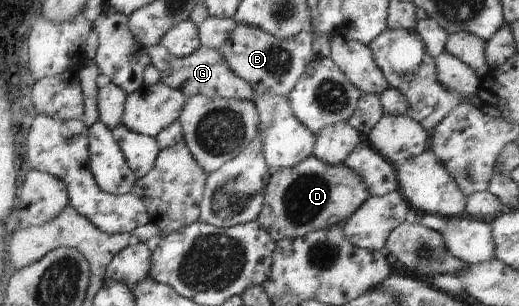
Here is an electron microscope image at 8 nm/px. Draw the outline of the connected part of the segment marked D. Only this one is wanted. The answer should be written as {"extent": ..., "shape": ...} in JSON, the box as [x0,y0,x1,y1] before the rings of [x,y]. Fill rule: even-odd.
{"extent":[257,155,370,243],"shape":[[[312,155],[296,166],[271,172],[257,221],[277,243],[312,231],[342,226],[368,197],[370,193],[359,174],[343,164],[331,165]]]}

